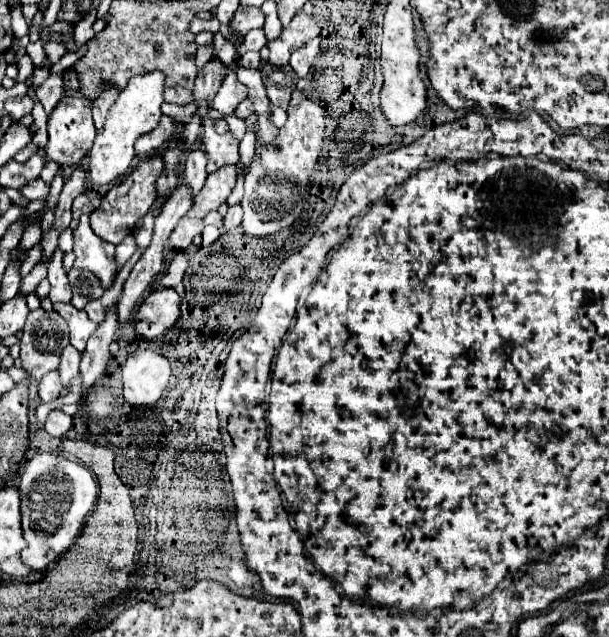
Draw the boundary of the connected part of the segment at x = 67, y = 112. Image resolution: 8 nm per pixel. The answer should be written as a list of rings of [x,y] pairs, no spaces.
[[[66,72],[66,102],[60,102],[48,118],[48,144],[44,148],[46,156],[60,164],[62,168],[70,168],[80,164],[82,158],[88,156],[94,144],[96,128],[90,114],[90,102],[82,100],[78,94],[78,80],[74,72]]]

